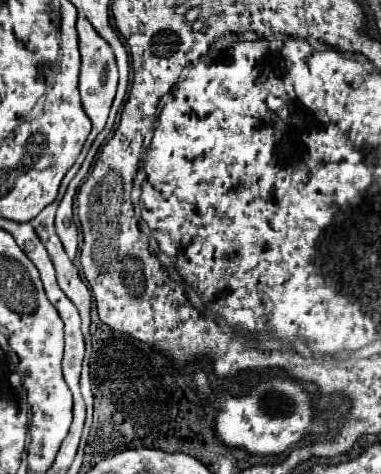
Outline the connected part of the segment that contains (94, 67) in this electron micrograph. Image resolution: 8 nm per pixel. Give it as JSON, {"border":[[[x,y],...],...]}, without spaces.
{"border":[[[85,16],[77,18],[77,34],[79,34],[79,50],[81,50],[81,74],[79,74],[81,104],[83,104],[85,114],[93,122],[93,130],[85,142],[85,146],[89,148],[95,136],[105,128],[105,122],[109,116],[109,108],[117,90],[117,62],[113,60],[113,48],[109,48],[109,44],[105,44],[105,40],[97,36],[95,28],[89,24]]]}

